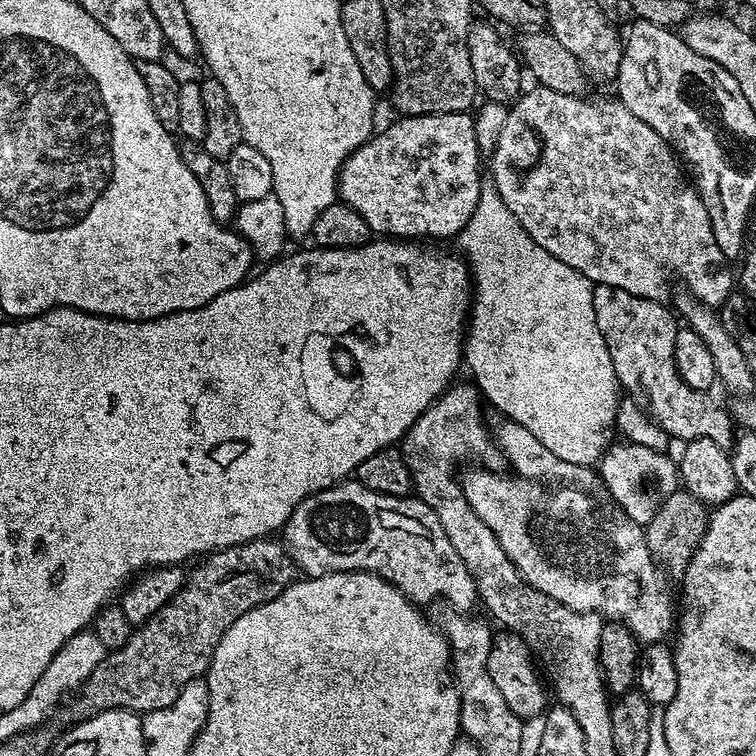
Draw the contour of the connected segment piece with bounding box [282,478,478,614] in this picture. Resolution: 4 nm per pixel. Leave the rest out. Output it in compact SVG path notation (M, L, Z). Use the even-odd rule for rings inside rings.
M349 478L333 488L307 496L284 524L282 543L288 549L293 564L305 577L329 576L339 572L372 572L394 585L417 606L425 606L431 600L445 600L456 607L453 609L457 613L468 614L478 604L476 580L470 570L466 570L466 562L458 558L458 550L454 550L450 538L446 538L446 530L442 530L438 514L434 514L426 502L411 495L378 494L362 486L355 478Z

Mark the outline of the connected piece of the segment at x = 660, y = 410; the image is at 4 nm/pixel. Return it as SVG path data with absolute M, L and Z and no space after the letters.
M598 284L593 287L592 293L596 325L606 342L606 350L610 352L610 362L614 364L614 374L621 389L625 393L641 392L648 416L673 441L710 438L710 442L718 442L718 446L731 449L734 443L731 415L725 409L723 412L708 392L686 386L678 374L674 362L677 317L671 311L668 313L661 301L638 298L638 294L626 294L626 290L618 290L614 286Z

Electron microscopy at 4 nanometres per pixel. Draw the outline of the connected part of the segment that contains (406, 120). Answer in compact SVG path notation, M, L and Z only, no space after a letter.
M471 111L455 112L454 114L426 114L425 116L400 116L396 118L389 128L377 131L370 137L365 144L358 146L346 158L346 162L340 168L340 177L336 180L336 190L338 193L339 203L350 206L366 218L366 226L370 226L373 234L379 234L384 238L420 238L416 236L437 236L438 239L444 240L447 236L452 238L459 237L461 230L470 222L474 210L478 206L478 198L482 181L480 181L480 160L482 153L478 146L478 135L475 133L474 116Z

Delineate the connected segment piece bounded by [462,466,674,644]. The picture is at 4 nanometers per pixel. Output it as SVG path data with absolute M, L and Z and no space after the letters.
M484 466L473 468L476 468L473 472L465 476L463 473L462 476L466 502L474 514L478 514L478 518L490 526L502 550L506 550L506 558L510 558L518 574L530 587L575 612L594 612L605 621L624 624L644 644L663 641L664 635L673 631L674 600L672 604L671 598L664 593L665 577L646 546L641 525L611 507L608 509L596 504L591 491L567 486L545 486L537 480L527 480L525 476L503 476Z

